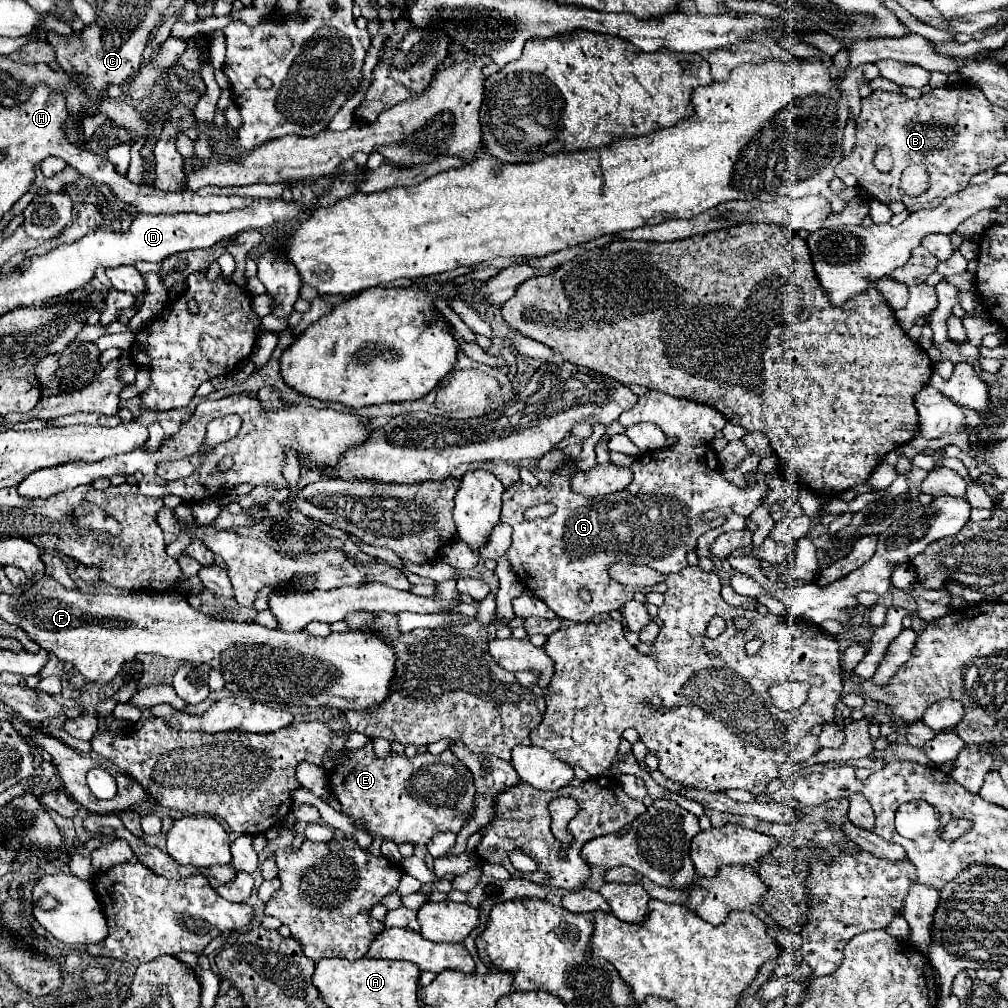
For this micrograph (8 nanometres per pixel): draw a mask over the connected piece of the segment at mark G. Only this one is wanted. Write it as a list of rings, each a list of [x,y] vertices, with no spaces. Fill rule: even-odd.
[[[650,389],[646,395],[642,395],[638,399],[638,403],[630,411],[624,411],[620,415],[618,422],[623,427],[629,427],[639,422],[660,425],[666,435],[676,437],[676,443],[664,451],[640,455],[638,457],[638,471],[634,473],[634,481],[626,489],[622,489],[618,493],[610,493],[606,497],[592,497],[592,499],[582,497],[580,493],[576,493],[572,489],[572,473],[560,473],[560,471],[556,471],[552,475],[550,487],[530,487],[522,481],[516,481],[502,495],[500,523],[508,523],[514,529],[512,545],[504,557],[508,559],[512,571],[518,575],[518,579],[522,583],[528,583],[524,587],[532,595],[536,595],[538,599],[544,599],[544,603],[558,617],[574,621],[574,623],[590,621],[590,619],[600,617],[600,615],[608,615],[610,611],[620,609],[626,601],[632,599],[634,587],[620,585],[620,583],[612,581],[612,577],[610,577],[610,565],[612,563],[642,563],[642,565],[648,565],[650,569],[658,571],[660,575],[678,573],[684,567],[688,567],[686,551],[696,547],[698,537],[708,533],[714,527],[720,527],[726,521],[726,515],[720,515],[712,521],[704,521],[702,519],[704,513],[714,511],[714,509],[734,509],[736,515],[748,517],[754,509],[760,507],[760,502],[766,493],[770,493],[768,483],[748,481],[746,487],[740,489],[734,483],[724,479],[720,465],[718,465],[718,457],[712,449],[714,433],[724,427],[724,417],[722,417],[722,413],[718,413],[710,405],[694,403],[688,399],[678,399],[678,397],[672,397],[668,393]],[[540,501],[554,501],[554,505],[558,507],[558,513],[554,513],[548,519],[528,521],[524,517],[524,513],[530,507],[538,505]],[[582,587],[592,591],[590,603],[582,603],[578,599],[576,591]]]

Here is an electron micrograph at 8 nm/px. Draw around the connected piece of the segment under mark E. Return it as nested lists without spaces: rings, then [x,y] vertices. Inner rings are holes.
[[[368,739],[362,749],[346,751],[346,755],[334,761],[328,773],[330,791],[350,823],[356,829],[364,829],[372,839],[380,837],[396,845],[426,845],[436,833],[458,833],[472,813],[476,793],[472,773],[466,765],[460,763],[450,749],[440,755],[416,753],[414,757],[406,757],[390,753],[378,757],[372,741],[374,739]]]

